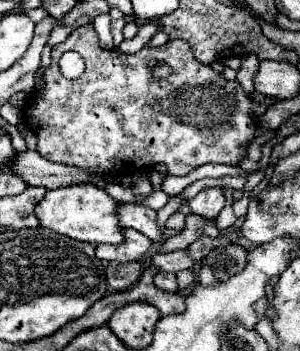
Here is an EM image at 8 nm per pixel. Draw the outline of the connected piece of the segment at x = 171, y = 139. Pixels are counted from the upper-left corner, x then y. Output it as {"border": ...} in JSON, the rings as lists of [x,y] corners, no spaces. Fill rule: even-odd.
{"border":[[[87,24],[87,26],[77,28],[73,34],[69,34],[69,38],[67,38],[65,42],[53,46],[53,50],[51,50],[51,64],[49,64],[49,68],[45,68],[43,76],[45,76],[45,90],[43,90],[41,94],[32,97],[30,104],[27,104],[23,110],[25,122],[27,122],[29,128],[35,130],[35,134],[37,134],[37,152],[39,152],[41,156],[45,156],[47,160],[51,160],[51,162],[59,162],[59,164],[65,164],[65,166],[77,166],[77,168],[87,170],[87,172],[91,172],[91,174],[105,172],[105,174],[121,176],[121,174],[123,174],[123,164],[129,164],[129,166],[133,166],[135,170],[145,170],[147,166],[155,166],[155,164],[159,164],[159,162],[165,162],[169,174],[173,174],[173,176],[187,176],[191,170],[195,170],[195,168],[199,168],[199,166],[203,166],[203,164],[207,164],[207,162],[237,164],[239,160],[245,158],[247,146],[249,146],[251,140],[255,138],[255,122],[253,122],[255,104],[253,104],[253,100],[249,98],[249,94],[245,94],[235,80],[229,82],[229,80],[223,78],[223,74],[215,72],[211,66],[201,64],[201,62],[193,56],[193,50],[189,48],[189,44],[187,44],[185,40],[169,40],[167,44],[157,46],[157,48],[145,46],[145,48],[139,50],[137,54],[121,54],[121,52],[117,52],[117,50],[105,50],[105,48],[101,48],[101,46],[99,46],[99,38],[97,38],[93,26]],[[67,50],[79,52],[81,58],[85,60],[85,72],[83,72],[79,78],[75,78],[75,80],[67,80],[67,78],[63,78],[61,72],[59,72],[59,58],[61,58],[63,52],[67,52]],[[161,62],[165,62],[167,66],[171,66],[171,74],[169,74],[167,78],[155,78],[155,76],[153,76],[153,68],[155,68],[157,64],[161,64]]]}

